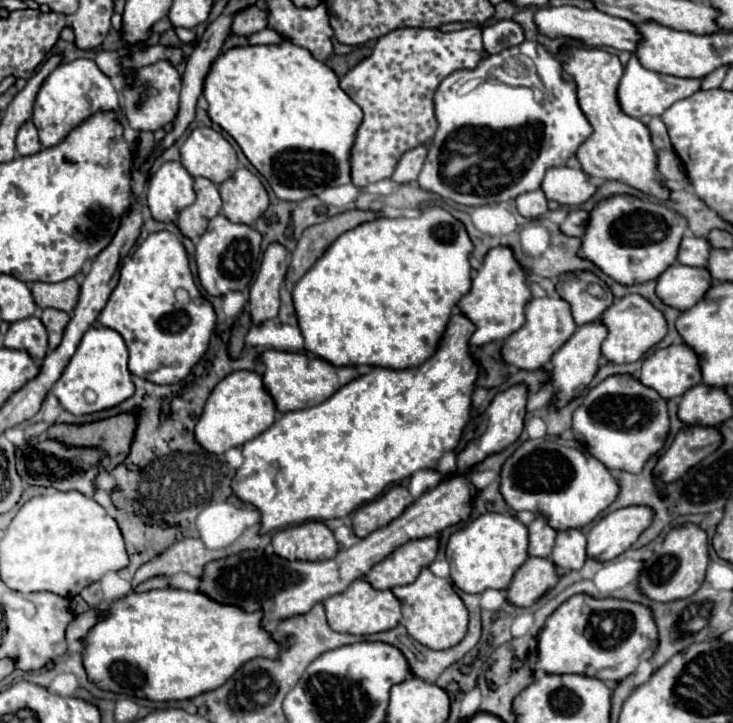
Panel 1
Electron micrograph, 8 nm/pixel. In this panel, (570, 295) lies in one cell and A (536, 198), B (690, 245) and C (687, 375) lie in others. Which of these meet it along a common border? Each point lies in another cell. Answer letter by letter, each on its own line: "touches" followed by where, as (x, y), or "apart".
A: apart
B: apart
C: apart

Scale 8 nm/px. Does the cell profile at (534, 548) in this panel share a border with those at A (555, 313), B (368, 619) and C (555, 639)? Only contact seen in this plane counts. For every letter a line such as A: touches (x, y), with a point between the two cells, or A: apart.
A: apart
B: apart
C: apart

